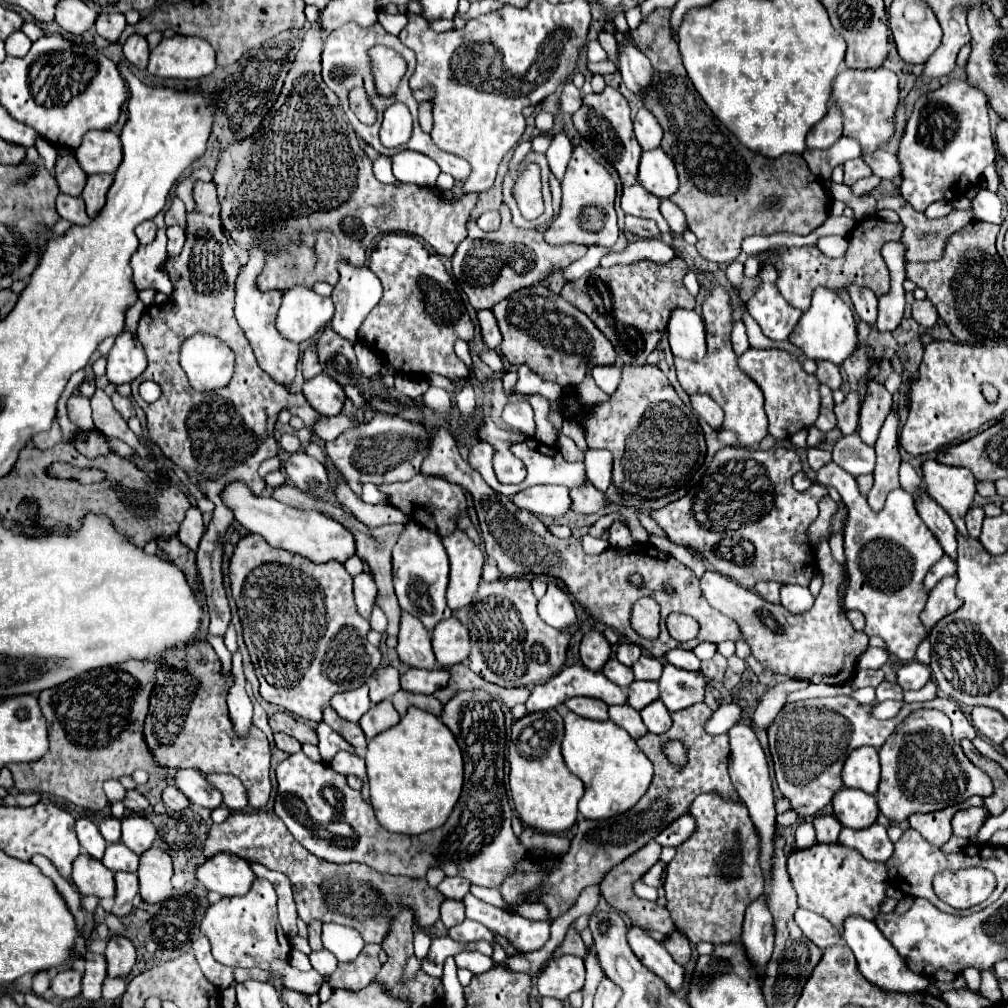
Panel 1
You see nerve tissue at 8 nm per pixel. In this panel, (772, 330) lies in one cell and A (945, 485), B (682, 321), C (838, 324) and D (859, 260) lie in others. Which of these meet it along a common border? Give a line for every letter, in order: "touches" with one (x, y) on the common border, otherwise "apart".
A: apart
B: apart
C: touches (795, 326)
D: touches (786, 299)

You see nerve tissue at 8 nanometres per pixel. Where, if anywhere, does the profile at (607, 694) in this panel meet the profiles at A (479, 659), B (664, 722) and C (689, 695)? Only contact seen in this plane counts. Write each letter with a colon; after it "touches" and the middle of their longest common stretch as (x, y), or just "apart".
A: touches (547, 679)
B: apart
C: apart

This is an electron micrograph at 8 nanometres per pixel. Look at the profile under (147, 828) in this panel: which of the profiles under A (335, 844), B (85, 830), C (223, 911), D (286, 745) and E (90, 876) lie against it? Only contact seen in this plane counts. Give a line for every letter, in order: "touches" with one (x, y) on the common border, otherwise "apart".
A: apart
B: apart
C: apart
D: apart
E: apart

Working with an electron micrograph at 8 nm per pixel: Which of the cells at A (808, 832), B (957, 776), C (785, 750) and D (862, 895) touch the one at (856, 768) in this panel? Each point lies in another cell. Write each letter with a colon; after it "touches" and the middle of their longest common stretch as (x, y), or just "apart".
A: apart
B: touches (880, 771)
C: touches (848, 755)
D: apart

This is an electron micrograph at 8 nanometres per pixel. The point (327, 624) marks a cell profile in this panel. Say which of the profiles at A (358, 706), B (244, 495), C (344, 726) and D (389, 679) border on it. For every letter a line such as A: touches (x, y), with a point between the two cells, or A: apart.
A: touches (345, 691)
B: touches (285, 549)
C: touches (322, 712)
D: touches (373, 672)

